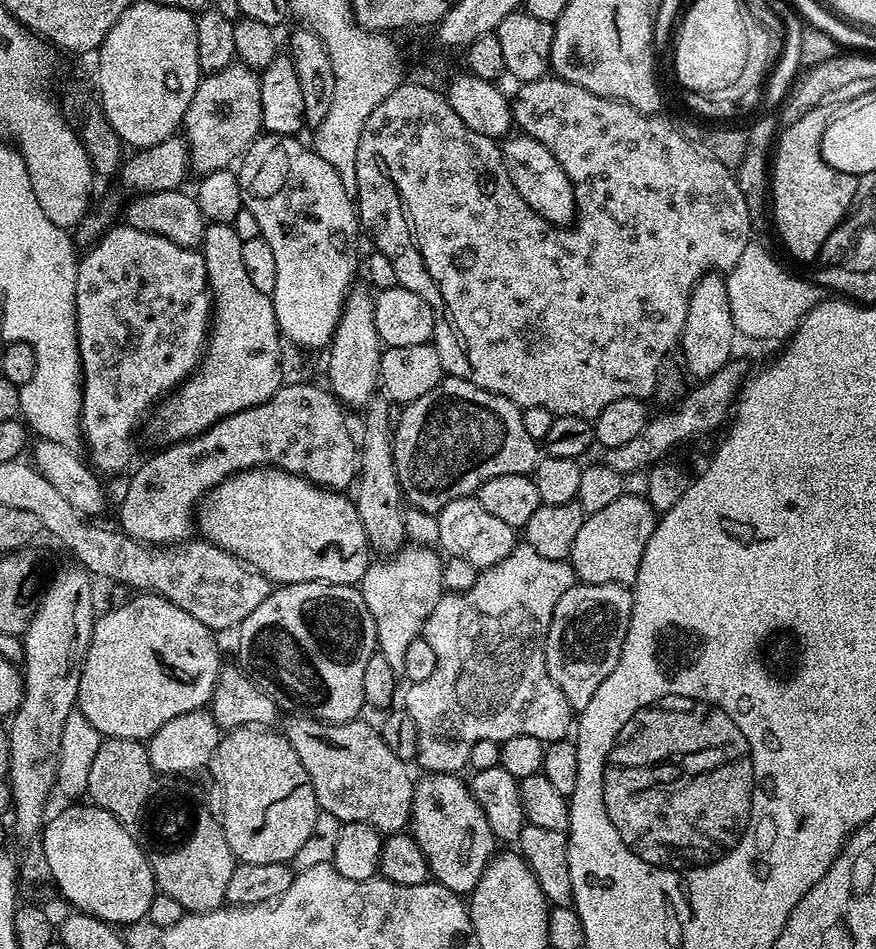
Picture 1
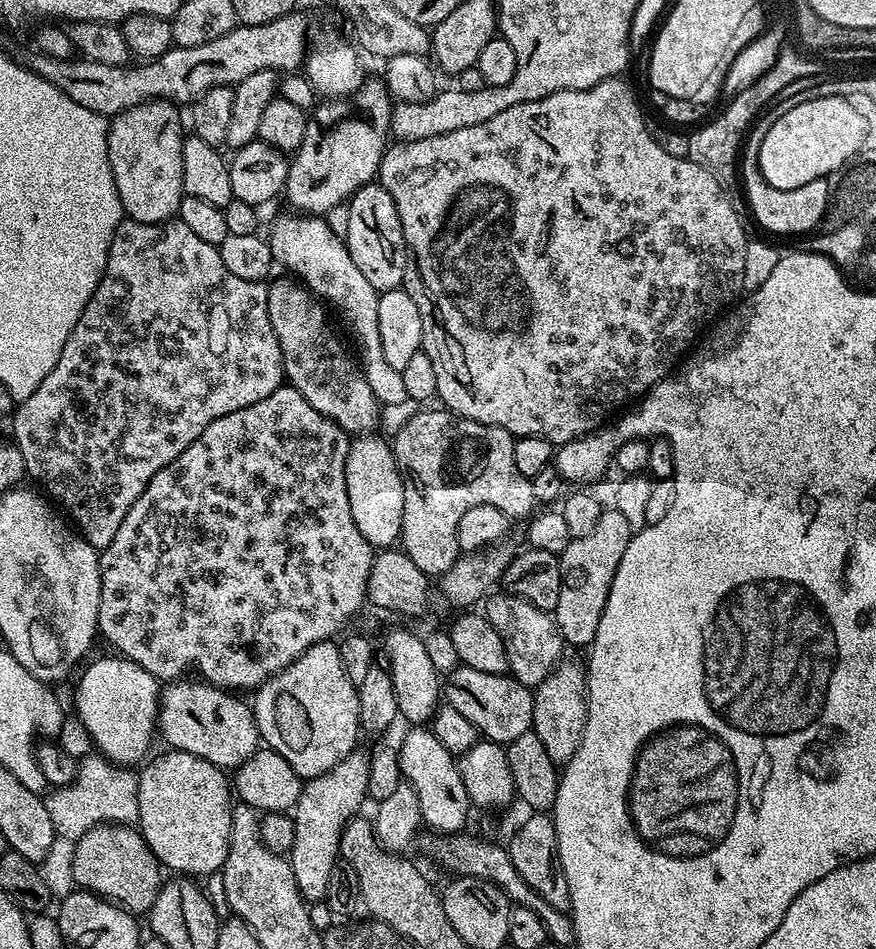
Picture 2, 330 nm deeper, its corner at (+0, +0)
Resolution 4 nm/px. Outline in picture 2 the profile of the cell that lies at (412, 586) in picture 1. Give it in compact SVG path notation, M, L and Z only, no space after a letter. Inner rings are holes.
M354 750L338 766L334 766L326 774L316 776L307 781L300 789L300 797L292 816L293 846L290 851L294 882L298 882L298 890L305 901L323 901L326 886L330 882L330 870L334 870L340 859L340 839L342 830L349 820L361 811L364 800L369 799L368 775L370 766L368 756Z

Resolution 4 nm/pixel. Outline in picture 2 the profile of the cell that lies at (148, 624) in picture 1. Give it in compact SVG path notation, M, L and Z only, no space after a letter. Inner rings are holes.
M172 682L160 693L160 715L158 717L158 732L169 749L186 754L194 754L198 758L206 758L214 766L225 770L235 770L242 762L246 762L261 747L260 732L256 728L256 718L251 707L239 700L239 695L218 688L215 684L199 682L200 684L184 684Z

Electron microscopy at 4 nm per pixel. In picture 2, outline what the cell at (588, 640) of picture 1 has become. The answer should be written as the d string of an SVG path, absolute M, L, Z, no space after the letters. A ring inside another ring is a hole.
M561 662L553 668L552 673L534 689L532 698L534 714L532 731L538 734L542 747L557 766L568 763L582 742L582 734L588 717L588 682L583 667Z

